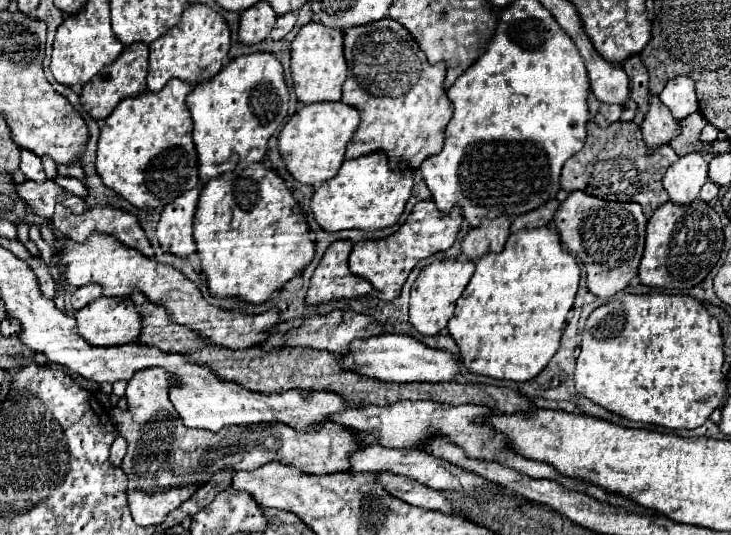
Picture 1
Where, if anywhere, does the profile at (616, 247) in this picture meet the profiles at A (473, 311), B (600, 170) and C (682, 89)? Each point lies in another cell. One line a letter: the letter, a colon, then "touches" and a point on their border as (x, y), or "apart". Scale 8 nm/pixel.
A: touches (567, 249)
B: touches (610, 200)
C: apart

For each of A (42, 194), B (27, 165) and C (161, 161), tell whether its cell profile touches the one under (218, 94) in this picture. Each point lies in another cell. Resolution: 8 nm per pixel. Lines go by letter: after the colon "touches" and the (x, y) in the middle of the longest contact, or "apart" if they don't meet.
A: apart
B: apart
C: touches (192, 134)

